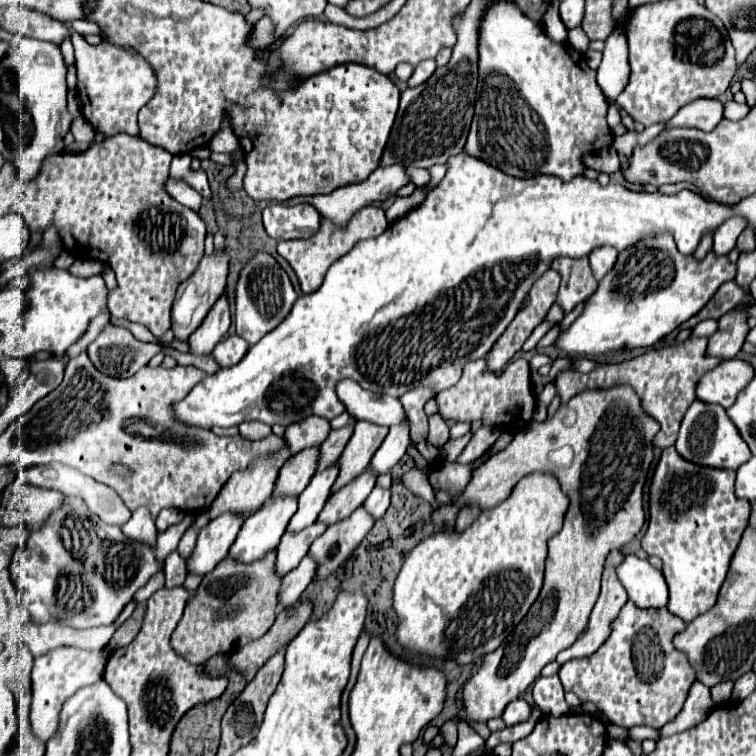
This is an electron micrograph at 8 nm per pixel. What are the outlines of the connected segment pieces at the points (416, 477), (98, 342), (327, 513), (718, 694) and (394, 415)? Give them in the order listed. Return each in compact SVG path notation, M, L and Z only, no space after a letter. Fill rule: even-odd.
M412 466L406 476L402 476L402 482L406 484L406 488L410 488L412 492L416 492L416 496L426 496L426 500L438 508L438 502L434 502L434 490L426 478L426 474L418 468L418 466Z
M108 324L88 346L88 356L94 366L112 378L134 376L154 354L158 354L156 344L140 342L130 330L116 324Z
M366 470L356 480L352 480L348 486L334 492L334 496L330 496L326 500L326 504L324 504L324 508L322 508L320 516L318 516L318 522L324 522L324 524L332 526L338 520L350 516L350 512L354 512L354 508L362 506L366 496L372 492L374 480L376 480L376 476L372 476Z
M726 681L715 685L710 689L711 698L715 704L720 704L731 698L732 690L734 687L733 681Z
M342 380L336 392L346 410L356 416L356 420L368 420L380 426L394 426L404 422L410 426L410 420L406 420L398 398L362 390L362 386L358 386L354 380Z

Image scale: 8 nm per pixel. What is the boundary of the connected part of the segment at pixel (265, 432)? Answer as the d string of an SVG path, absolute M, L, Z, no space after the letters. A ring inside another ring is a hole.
M242 422L240 424L240 436L248 440L262 440L272 434L272 428L262 422Z

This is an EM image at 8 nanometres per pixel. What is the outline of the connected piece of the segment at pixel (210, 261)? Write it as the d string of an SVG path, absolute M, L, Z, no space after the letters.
M216 252L214 256L204 256L198 270L190 276L188 282L196 284L198 294L206 294L206 302L200 304L192 316L192 322L182 328L182 326L172 326L174 338L176 340L188 340L188 336L202 324L214 302L222 296L224 286L226 286L226 274L228 274L228 256L224 252Z

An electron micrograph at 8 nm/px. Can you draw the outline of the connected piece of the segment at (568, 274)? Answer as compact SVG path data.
M558 258L552 262L552 268L562 272L562 284L556 296L556 304L568 314L576 304L584 302L594 294L598 282L594 282L588 258Z

